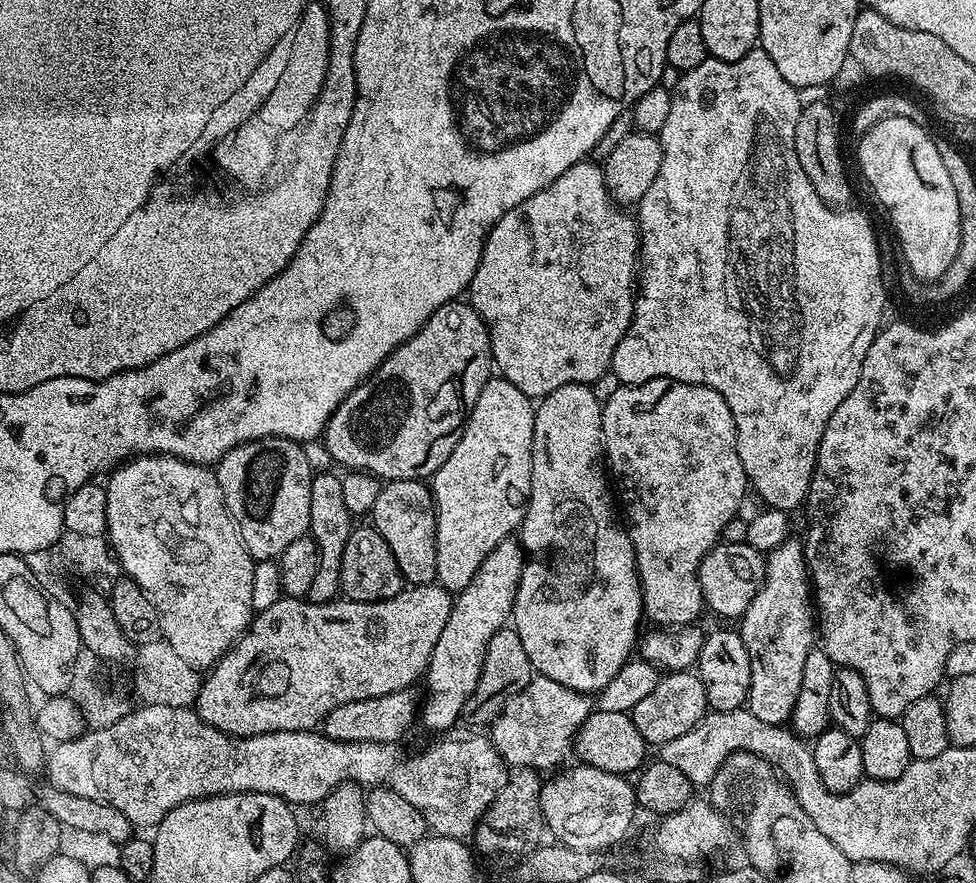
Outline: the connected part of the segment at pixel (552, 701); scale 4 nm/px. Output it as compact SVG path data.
M539 674L533 675L521 692L515 693L508 701L508 707L491 725L490 739L500 759L513 769L530 767L537 770L552 768L574 752L574 741L580 728L594 711L589 697L575 692Z

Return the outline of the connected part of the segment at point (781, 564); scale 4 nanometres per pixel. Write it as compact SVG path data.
M789 538L782 546L767 553L764 565L764 585L758 590L754 602L738 620L738 631L746 650L750 654L750 690L748 691L748 711L762 722L781 726L787 725L792 718L794 702L798 702L798 689L802 687L802 670L806 658L814 651L812 636L817 635L818 624L814 619L814 589L808 575L808 564L804 560L804 545L799 539Z

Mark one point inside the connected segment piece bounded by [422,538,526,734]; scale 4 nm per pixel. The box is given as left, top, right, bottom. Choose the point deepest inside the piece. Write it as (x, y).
(455, 665)

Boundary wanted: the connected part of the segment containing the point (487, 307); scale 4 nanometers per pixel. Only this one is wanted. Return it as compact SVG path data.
M585 158L579 160L566 174L554 178L550 186L538 190L526 202L514 206L490 230L490 234L484 243L484 249L478 262L478 270L474 270L474 278L470 282L466 293L467 303L471 304L480 317L483 318L485 326L488 328L488 337L492 347L492 362L495 371L505 380L509 380L522 394L529 398L543 398L549 396L558 386L567 384L587 384L595 385L595 380L603 372L607 373L612 366L614 350L618 342L628 332L628 327L632 321L632 315L636 313L636 294L638 291L638 265L640 263L640 229L638 220L631 211L625 210L621 205L612 199L608 192L608 187L604 181L604 169L599 163Z

